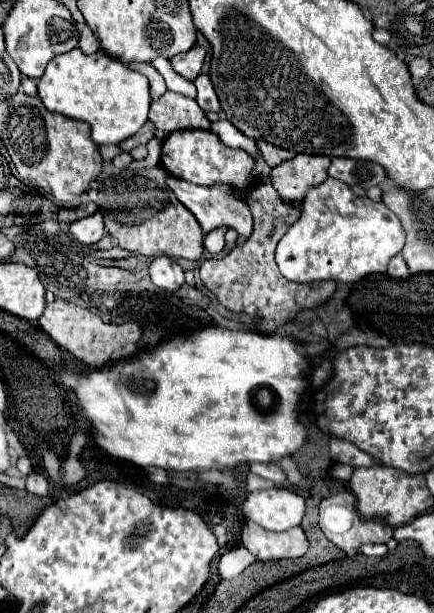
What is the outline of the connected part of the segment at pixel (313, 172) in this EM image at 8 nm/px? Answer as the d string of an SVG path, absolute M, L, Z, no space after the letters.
M298 154L290 160L284 160L280 166L272 168L268 178L276 188L278 196L282 196L284 204L300 206L308 190L316 184L322 184L328 178L328 166L328 156Z

